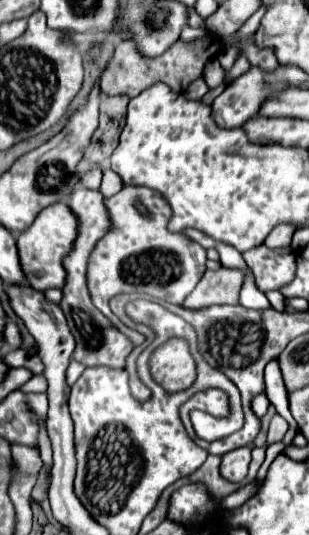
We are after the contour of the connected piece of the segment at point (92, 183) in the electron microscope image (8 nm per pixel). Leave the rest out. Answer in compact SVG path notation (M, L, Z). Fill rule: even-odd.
M92 168L90 172L86 172L86 174L80 178L80 186L90 188L90 190L98 190L100 178L102 178L102 170L100 170L100 168Z

